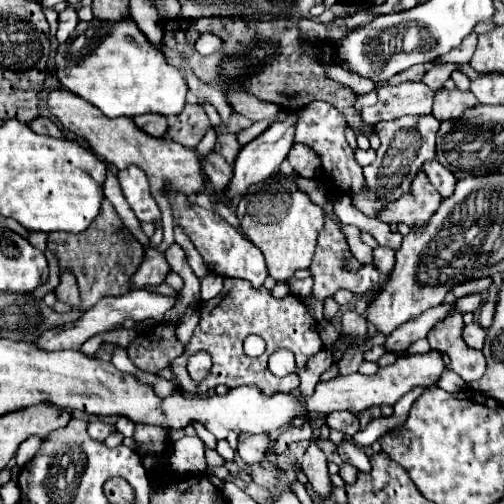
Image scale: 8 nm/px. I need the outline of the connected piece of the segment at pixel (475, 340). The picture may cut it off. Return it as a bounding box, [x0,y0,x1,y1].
[462,323,486,349]

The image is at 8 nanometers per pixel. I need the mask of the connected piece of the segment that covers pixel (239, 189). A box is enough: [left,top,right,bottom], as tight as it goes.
[226,113,298,199]

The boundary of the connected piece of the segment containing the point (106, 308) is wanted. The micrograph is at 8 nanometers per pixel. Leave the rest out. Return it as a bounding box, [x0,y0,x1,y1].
[36,289,176,351]

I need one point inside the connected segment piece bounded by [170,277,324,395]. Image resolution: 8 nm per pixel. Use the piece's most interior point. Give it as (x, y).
(240, 310)

